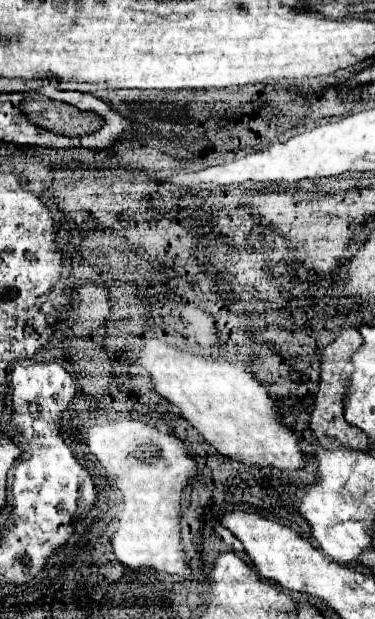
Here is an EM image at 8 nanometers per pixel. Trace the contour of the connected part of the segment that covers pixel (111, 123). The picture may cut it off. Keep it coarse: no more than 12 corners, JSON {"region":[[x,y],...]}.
{"region":[[108,108],[104,124],[86,134],[80,146],[106,148],[132,126]]}

